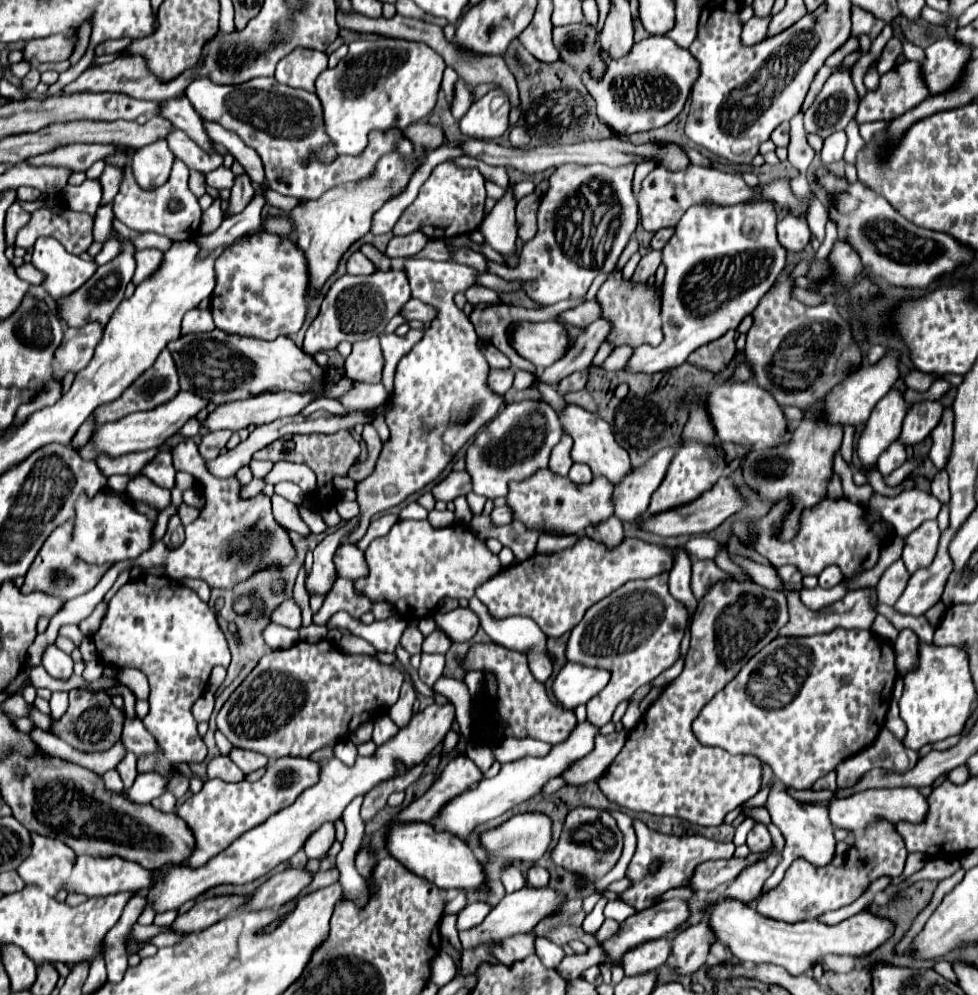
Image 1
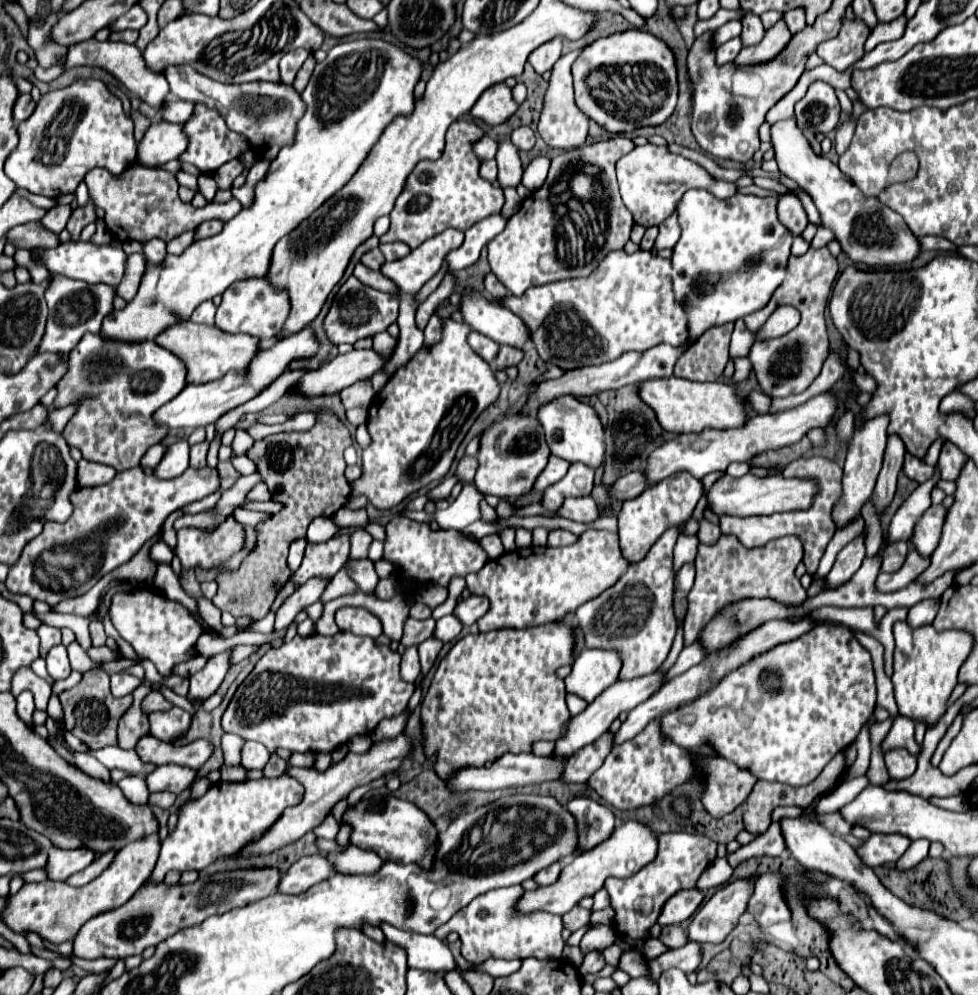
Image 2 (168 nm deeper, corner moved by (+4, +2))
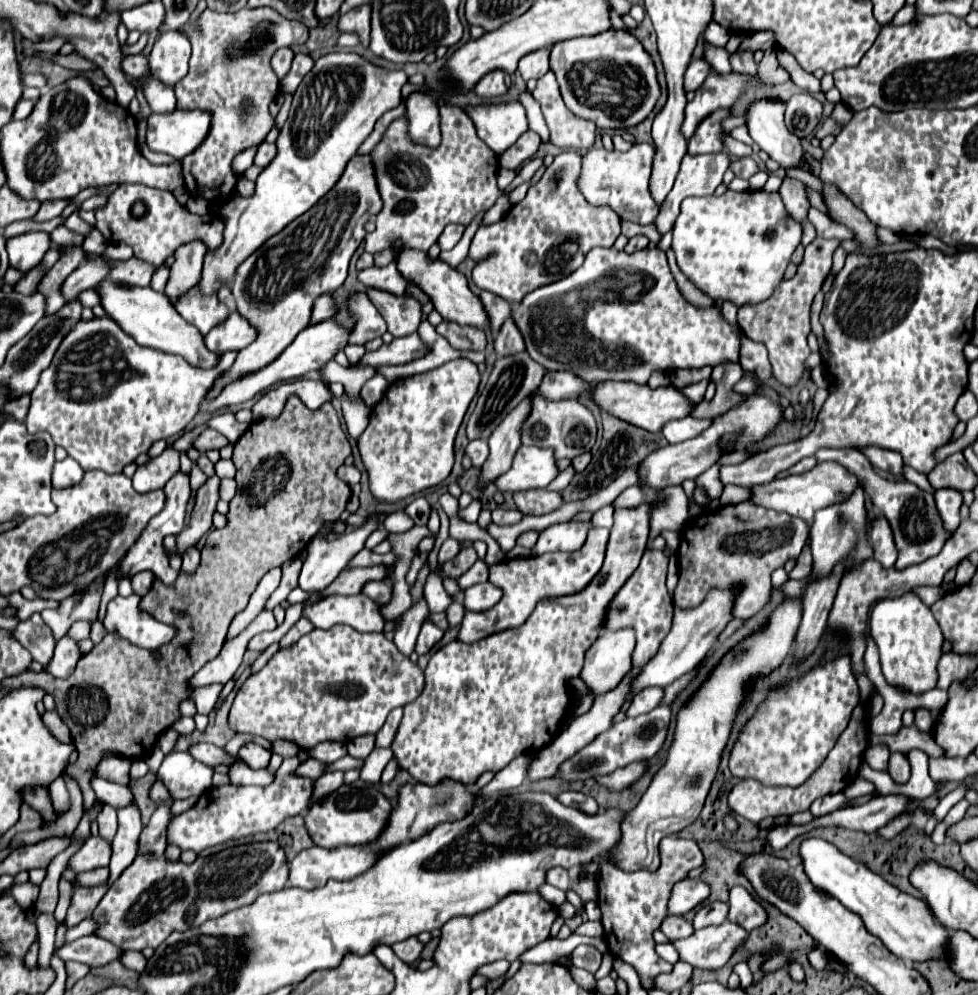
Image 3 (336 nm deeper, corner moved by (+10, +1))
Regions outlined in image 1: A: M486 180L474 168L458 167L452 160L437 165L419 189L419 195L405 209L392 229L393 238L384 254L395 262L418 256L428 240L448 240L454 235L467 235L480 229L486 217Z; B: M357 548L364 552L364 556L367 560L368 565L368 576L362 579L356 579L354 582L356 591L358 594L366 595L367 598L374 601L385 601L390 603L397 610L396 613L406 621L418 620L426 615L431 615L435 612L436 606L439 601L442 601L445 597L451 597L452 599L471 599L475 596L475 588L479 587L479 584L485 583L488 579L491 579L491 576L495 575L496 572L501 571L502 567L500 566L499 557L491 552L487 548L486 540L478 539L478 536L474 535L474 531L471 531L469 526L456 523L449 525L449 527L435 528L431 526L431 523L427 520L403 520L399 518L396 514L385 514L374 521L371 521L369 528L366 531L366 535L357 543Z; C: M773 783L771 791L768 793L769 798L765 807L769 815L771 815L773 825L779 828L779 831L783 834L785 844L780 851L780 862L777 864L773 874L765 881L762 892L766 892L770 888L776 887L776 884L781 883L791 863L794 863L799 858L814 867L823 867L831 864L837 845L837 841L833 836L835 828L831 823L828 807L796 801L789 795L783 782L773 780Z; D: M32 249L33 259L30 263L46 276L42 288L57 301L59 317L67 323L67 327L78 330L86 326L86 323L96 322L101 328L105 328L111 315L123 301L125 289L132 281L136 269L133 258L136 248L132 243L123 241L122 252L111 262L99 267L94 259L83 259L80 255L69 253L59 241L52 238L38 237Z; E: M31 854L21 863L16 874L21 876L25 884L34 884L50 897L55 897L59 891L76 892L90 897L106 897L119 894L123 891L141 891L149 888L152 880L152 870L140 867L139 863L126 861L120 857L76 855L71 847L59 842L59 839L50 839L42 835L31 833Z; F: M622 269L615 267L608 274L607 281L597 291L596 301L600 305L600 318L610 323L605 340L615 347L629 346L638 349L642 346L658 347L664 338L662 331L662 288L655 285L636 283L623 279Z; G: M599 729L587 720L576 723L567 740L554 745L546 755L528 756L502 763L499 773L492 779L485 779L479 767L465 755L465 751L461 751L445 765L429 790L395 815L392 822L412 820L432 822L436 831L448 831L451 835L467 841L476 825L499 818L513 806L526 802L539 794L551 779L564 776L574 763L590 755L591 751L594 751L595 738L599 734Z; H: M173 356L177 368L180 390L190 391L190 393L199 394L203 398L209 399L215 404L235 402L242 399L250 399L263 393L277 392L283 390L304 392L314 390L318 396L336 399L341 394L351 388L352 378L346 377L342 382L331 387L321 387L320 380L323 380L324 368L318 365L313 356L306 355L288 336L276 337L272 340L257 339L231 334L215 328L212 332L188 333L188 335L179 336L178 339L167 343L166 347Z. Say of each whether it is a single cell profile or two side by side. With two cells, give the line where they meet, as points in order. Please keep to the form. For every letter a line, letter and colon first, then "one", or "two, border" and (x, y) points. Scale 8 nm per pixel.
A: two, border (393, 236), (420, 231), (428, 239)
B: two, border (400, 518), (382, 536), (375, 538), (363, 551)
C: one
D: two, border (98, 267), (76, 290), (68, 295), (63, 295), (57, 301)
E: two, border (78, 856), (72, 866), (70, 875), (63, 884), (63, 888)
F: one
G: two, border (484, 778), (468, 790), (455, 796), (431, 821)
H: one

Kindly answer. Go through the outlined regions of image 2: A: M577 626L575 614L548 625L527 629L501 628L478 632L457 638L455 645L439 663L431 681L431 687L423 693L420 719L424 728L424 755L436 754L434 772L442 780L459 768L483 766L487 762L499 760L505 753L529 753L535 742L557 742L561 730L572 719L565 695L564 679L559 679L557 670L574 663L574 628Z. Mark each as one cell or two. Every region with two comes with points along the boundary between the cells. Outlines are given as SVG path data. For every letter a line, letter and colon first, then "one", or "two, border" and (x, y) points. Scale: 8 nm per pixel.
A: one

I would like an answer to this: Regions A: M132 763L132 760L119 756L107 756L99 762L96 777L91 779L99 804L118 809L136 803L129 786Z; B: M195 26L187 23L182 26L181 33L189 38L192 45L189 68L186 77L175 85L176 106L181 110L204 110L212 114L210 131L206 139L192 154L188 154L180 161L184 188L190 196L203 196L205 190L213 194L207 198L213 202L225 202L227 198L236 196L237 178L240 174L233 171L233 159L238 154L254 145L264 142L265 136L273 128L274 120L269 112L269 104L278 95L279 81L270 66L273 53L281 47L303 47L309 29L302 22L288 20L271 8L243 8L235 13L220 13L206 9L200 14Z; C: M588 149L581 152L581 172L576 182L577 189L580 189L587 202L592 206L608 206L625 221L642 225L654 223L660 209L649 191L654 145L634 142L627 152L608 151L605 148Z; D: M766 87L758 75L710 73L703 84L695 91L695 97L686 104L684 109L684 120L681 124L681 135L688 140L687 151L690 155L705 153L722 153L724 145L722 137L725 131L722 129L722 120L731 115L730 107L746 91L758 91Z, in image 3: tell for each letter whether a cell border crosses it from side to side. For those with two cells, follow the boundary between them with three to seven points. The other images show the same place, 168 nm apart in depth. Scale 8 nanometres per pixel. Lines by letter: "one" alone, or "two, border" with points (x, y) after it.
A: two, border (96, 777), (100, 776), (116, 783), (128, 785)
B: one
C: one
D: two, border (729, 109), (720, 108), (710, 113), (694, 130), (689, 140)

